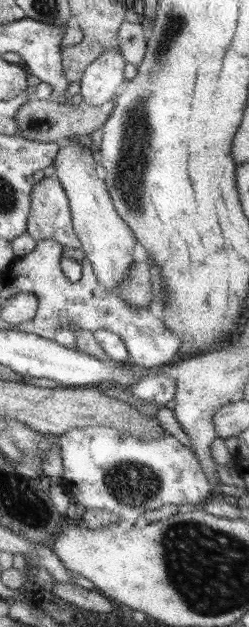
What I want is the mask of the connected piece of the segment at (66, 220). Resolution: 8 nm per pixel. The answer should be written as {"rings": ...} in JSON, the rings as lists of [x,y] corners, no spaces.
{"rings":[[[44,177],[32,188],[27,232],[37,242],[56,240],[64,248],[81,248],[72,225],[68,196],[58,178]]]}

